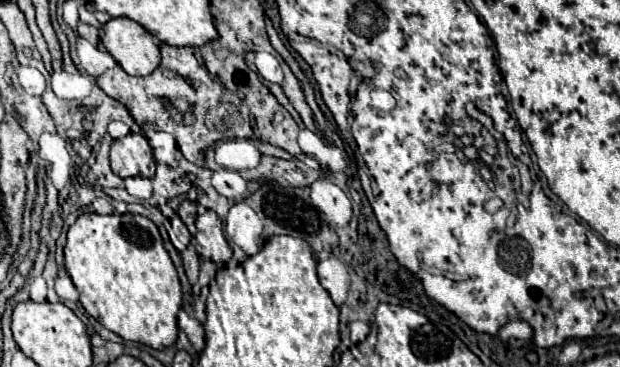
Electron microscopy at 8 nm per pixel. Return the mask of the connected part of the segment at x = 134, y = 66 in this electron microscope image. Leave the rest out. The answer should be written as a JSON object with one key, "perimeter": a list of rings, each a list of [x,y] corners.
{"perimeter":[[[114,17],[104,25],[102,45],[128,75],[150,75],[160,63],[152,35],[128,17]]]}

